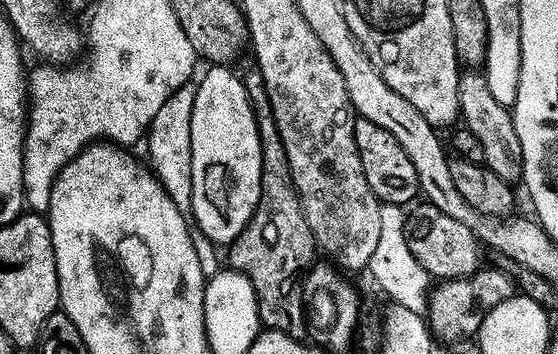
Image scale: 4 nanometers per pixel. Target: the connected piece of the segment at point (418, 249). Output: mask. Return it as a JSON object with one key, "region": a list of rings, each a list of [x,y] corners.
{"region":[[[422,203],[415,211],[414,217],[408,221],[408,236],[410,250],[422,267],[428,271],[434,279],[453,279],[455,277],[473,277],[479,269],[483,268],[483,246],[476,235],[464,227],[464,223],[452,219],[452,215],[446,215],[434,205]]]}

